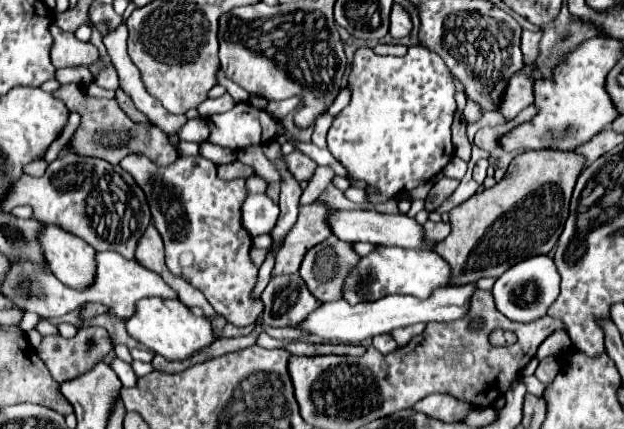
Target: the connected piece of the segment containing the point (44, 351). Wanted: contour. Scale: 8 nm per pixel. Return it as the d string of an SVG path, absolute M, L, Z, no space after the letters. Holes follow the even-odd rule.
M85 325L85 327L79 327L79 331L73 339L63 339L61 335L51 335L51 337L45 335L35 351L45 361L47 369L53 375L53 379L59 381L59 383L65 383L65 381L77 379L79 375L91 371L91 367L95 367L95 363L99 363L111 349L113 349L113 341L111 341L109 333L103 327ZM89 339L95 341L93 347L89 347Z

